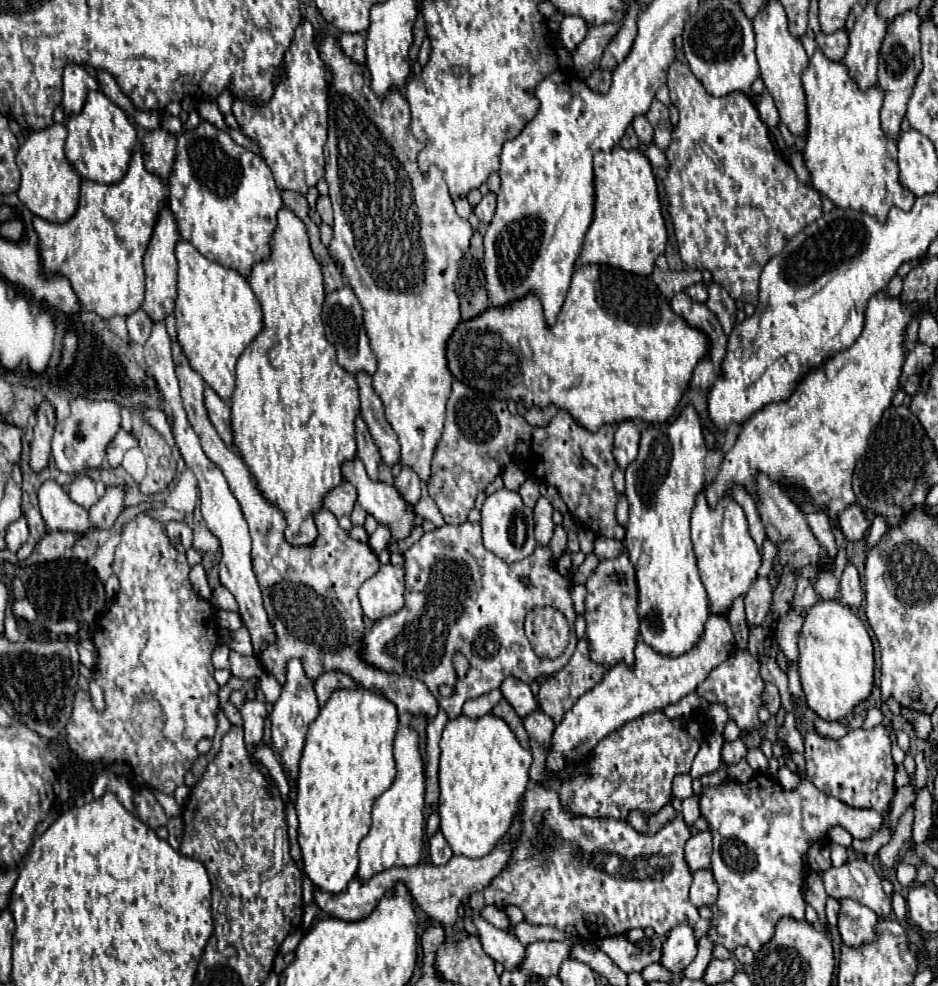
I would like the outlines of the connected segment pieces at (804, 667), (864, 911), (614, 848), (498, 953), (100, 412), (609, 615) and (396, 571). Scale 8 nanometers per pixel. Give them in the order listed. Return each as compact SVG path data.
M819 598L805 612L799 636L799 676L807 706L823 720L845 718L857 702L871 694L873 644L865 624L839 600Z
M841 900L839 932L843 944L849 948L859 948L877 940L877 914L855 900Z
M533 784L523 798L523 832L509 864L495 880L491 880L493 888L485 888L483 892L469 896L469 906L473 910L481 910L487 904L499 908L515 904L523 910L525 922L549 924L583 940L601 940L605 936L627 934L633 928L647 926L651 926L661 938L681 922L691 924L695 928L695 936L701 938L709 932L711 920L701 918L697 908L689 902L687 892L693 872L683 854L689 836L691 832L681 816L663 826L655 836L639 834L627 822L619 820L571 816L563 812L557 790Z
M479 912L473 914L473 924L477 928L477 936L481 940L483 950L495 962L501 962L505 968L513 968L521 962L521 958L525 954L525 946L515 936L509 936L507 932L495 928L487 920L483 920L483 916Z
M77 396L71 400L71 412L65 420L59 420L53 434L53 458L61 472L85 472L101 468L107 458L107 446L121 428L121 406L115 400L91 400Z
M625 552L611 560L601 560L595 572L585 582L587 598L585 598L585 622L587 622L587 642L589 642L589 658L595 664L611 668L619 662L633 666L635 664L635 644L639 636L639 616L637 616L637 600L639 588L635 578L635 568Z
M381 566L375 576L365 580L359 588L363 614L369 620L395 614L403 608L403 566Z

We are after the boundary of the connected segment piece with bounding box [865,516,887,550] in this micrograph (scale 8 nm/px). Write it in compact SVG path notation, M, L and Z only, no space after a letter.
M879 516L873 520L873 524L871 524L871 530L869 530L869 534L867 534L867 538L865 538L865 542L867 542L867 548L871 550L881 538L883 538L883 534L887 532L887 524L883 524L883 520L879 520Z

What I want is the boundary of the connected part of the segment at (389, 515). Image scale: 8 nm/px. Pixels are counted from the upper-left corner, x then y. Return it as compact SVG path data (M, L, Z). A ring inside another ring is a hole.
M359 458L343 464L343 474L347 482L357 488L359 504L381 524L391 528L395 540L409 536L413 528L413 510L409 504L403 504L403 498L395 492L391 484L379 484L369 480Z

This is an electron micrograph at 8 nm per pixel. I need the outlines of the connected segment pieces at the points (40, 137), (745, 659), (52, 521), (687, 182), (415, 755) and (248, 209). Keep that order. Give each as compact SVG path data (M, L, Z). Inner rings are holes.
M53 124L51 128L29 134L25 144L17 152L17 166L21 172L21 186L17 190L17 196L35 216L39 216L47 222L67 222L69 218L75 216L77 204L79 204L79 182L81 182L81 178L71 170L69 162L65 160L65 154L63 154L65 138L67 138L67 128L63 124Z
M745 650L745 652L735 652L727 658L727 662L719 664L715 670L709 672L707 680L703 684L699 684L697 694L701 698L705 698L707 702L723 702L729 708L729 718L733 718L737 722L739 728L749 730L755 728L759 730L759 720L757 720L757 710L763 704L761 694L763 694L765 682L759 674L759 662Z
M53 480L43 482L39 488L39 508L49 530L75 530L87 532L87 510L71 502L67 492Z
M677 60L669 64L667 88L671 104L679 110L679 124L671 134L669 148L665 150L669 166L663 186L675 226L679 256L693 270L709 270L715 284L731 296L751 296L755 300L759 294L759 274L763 264L767 264L771 256L779 254L791 236L799 234L807 224L821 216L821 196L811 186L799 182L789 162L779 156L769 138L769 128L759 120L759 112L751 98L741 92L725 98L711 96L691 74L689 64ZM701 138L711 146L715 156L703 152Z
M399 724L393 758L397 764L397 778L387 792L383 792L373 804L373 824L369 834L359 844L359 876L369 880L375 872L393 866L415 866L421 860L423 836L425 836L425 766L419 752L419 734L405 724Z
M203 120L195 130L179 134L177 154L171 166L167 188L169 210L175 216L181 240L191 242L207 260L217 262L223 268L237 270L243 278L249 278L253 264L263 262L271 256L273 234L277 228L277 212L283 208L281 190L277 188L269 166L253 152L235 144L227 132L217 130L213 124Z

